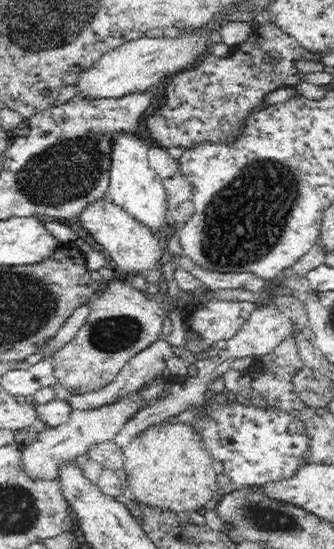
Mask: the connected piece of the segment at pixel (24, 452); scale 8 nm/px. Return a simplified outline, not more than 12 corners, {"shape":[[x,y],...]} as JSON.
{"shape":[[138,395],[94,410],[72,410],[60,426],[20,446],[20,468],[52,481],[56,464],[114,440]]}

